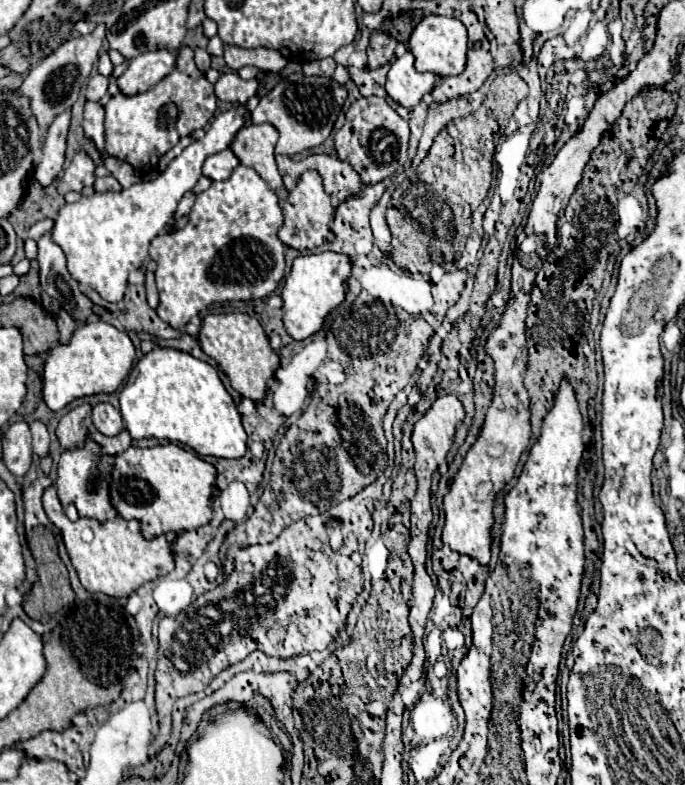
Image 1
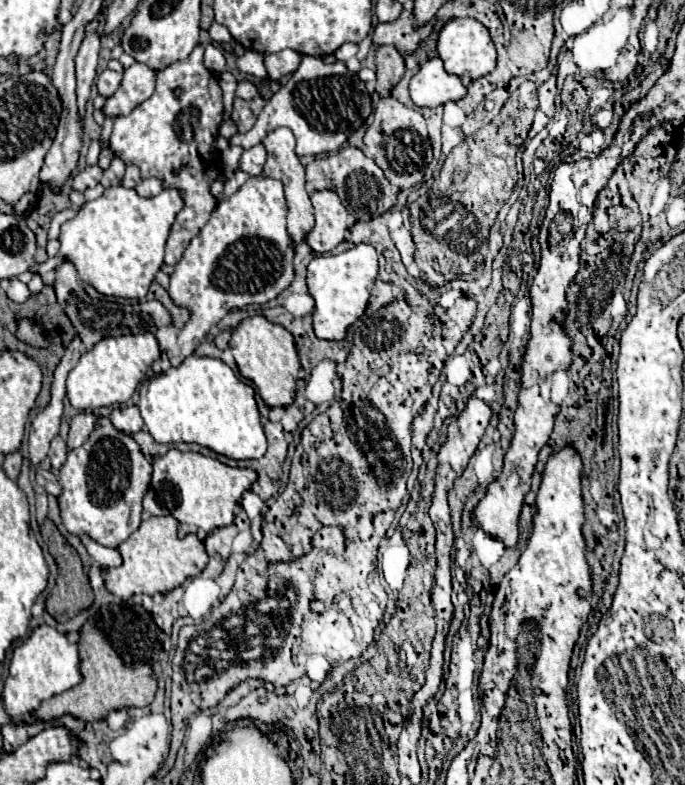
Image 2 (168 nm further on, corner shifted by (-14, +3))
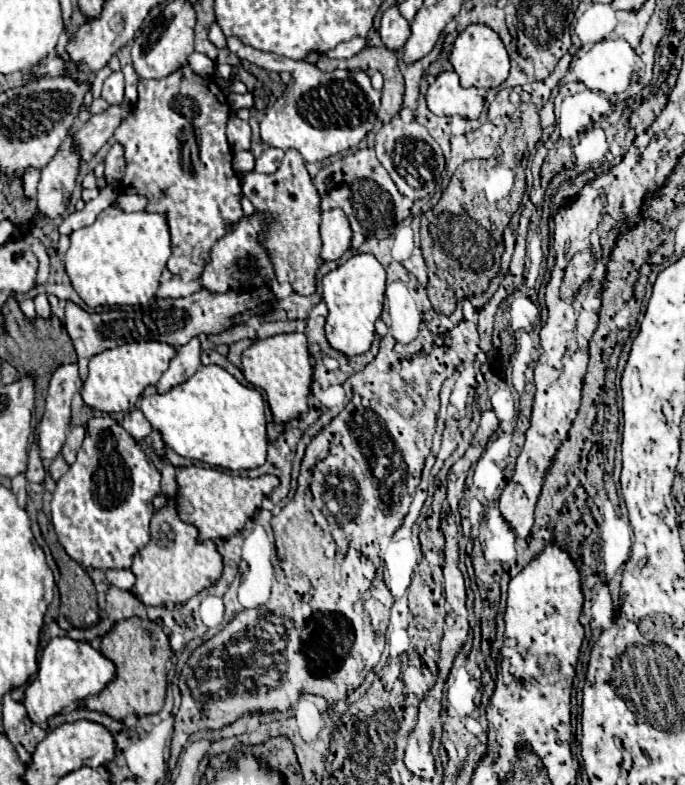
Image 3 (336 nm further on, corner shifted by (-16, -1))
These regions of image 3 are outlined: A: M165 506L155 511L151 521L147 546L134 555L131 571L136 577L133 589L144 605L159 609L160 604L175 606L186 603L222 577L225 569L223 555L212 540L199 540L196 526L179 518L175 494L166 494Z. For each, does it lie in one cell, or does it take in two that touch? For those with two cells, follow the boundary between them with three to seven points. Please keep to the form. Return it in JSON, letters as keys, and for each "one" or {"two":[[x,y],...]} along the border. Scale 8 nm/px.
{"A":"one"}

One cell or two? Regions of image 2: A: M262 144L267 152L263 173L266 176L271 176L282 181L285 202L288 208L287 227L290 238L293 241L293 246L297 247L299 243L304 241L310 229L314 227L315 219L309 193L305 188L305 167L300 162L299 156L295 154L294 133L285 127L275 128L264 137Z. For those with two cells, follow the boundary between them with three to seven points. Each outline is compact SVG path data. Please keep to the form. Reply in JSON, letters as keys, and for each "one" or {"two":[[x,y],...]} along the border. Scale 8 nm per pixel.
{"A":"one"}

